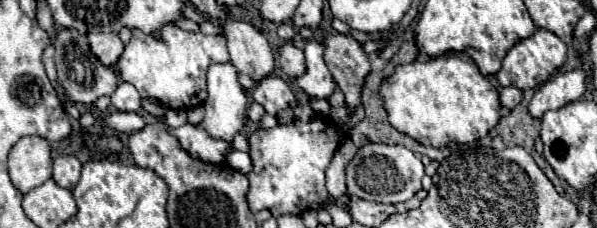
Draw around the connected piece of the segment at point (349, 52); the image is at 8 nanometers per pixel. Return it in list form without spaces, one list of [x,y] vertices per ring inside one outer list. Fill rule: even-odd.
[[[329,35],[323,41],[325,63],[335,83],[345,93],[345,103],[353,109],[361,105],[361,91],[367,73],[371,71],[369,59],[361,49],[361,43],[351,35]]]

